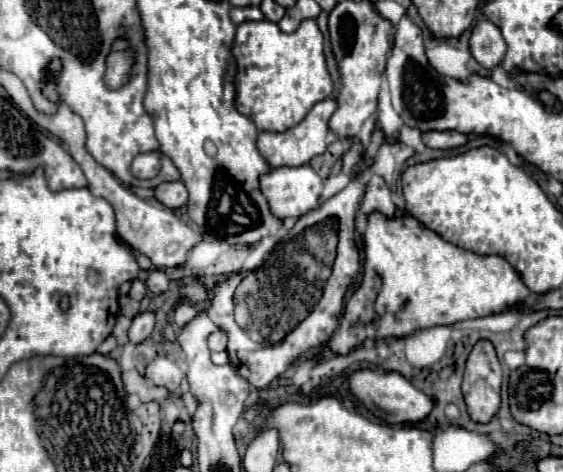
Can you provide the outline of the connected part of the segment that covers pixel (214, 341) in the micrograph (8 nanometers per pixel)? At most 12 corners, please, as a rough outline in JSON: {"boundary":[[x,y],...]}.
{"boundary":[[218,330],[210,336],[212,352],[226,350],[226,332]]}

